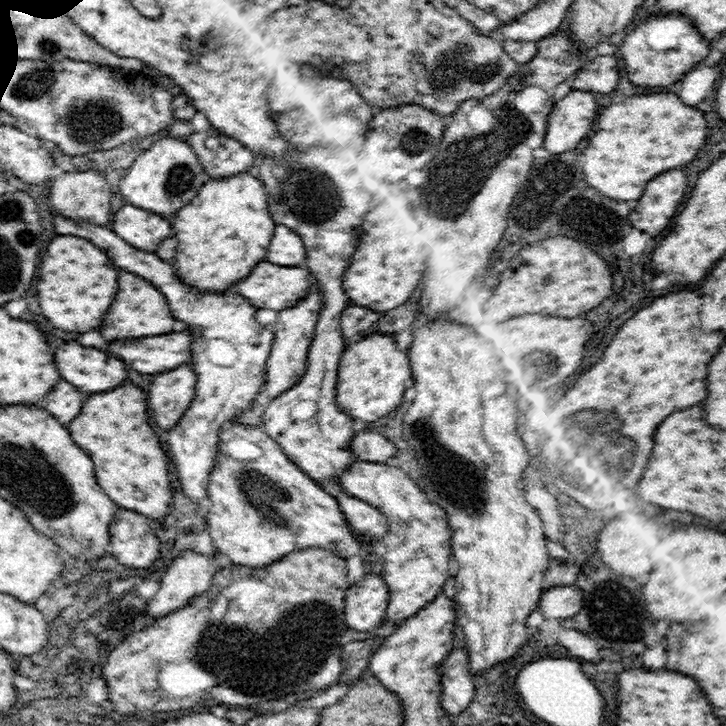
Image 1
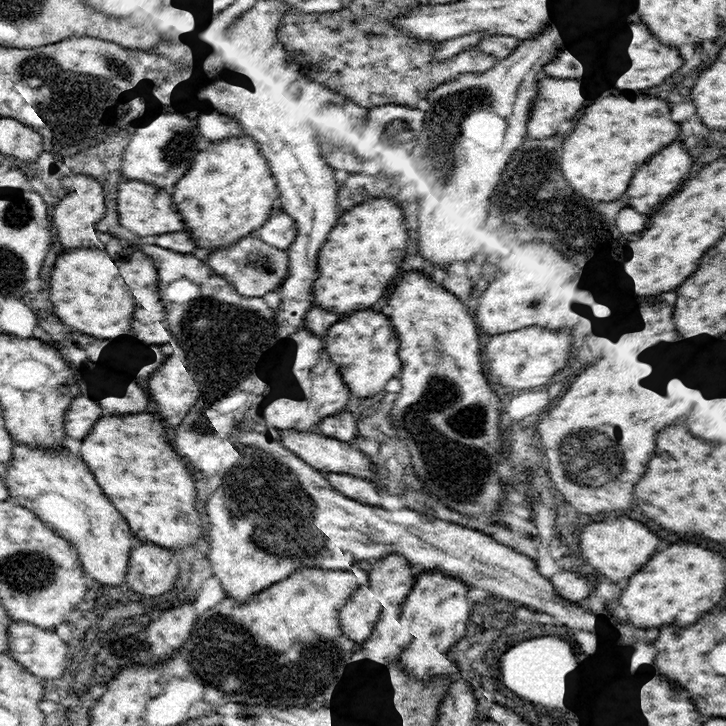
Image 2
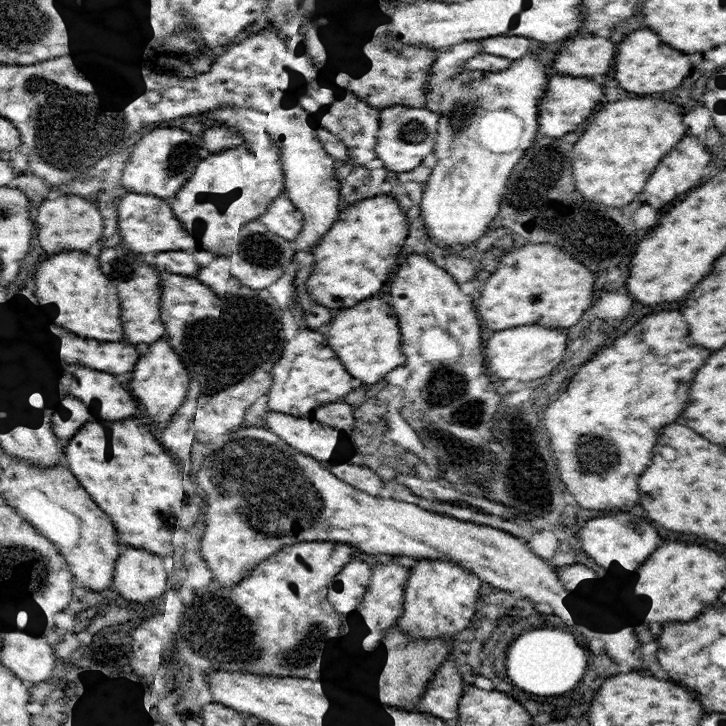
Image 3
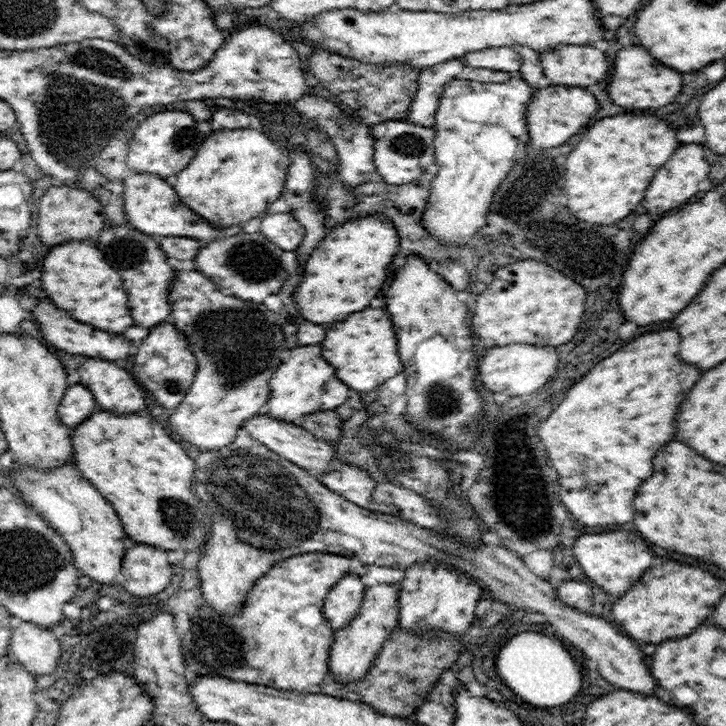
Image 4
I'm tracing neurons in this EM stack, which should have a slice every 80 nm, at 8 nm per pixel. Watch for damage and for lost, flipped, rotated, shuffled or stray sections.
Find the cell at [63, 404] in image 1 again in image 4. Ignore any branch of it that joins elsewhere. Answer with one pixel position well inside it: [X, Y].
[78, 404]

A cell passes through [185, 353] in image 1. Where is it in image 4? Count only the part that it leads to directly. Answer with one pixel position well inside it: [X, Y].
[66, 333]

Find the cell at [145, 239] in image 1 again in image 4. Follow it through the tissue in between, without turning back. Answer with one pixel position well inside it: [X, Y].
[151, 205]

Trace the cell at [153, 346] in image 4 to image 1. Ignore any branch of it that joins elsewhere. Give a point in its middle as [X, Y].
[171, 394]

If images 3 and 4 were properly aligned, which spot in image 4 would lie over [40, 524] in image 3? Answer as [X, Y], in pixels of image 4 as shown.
[43, 511]

